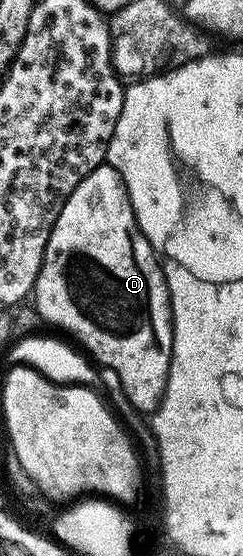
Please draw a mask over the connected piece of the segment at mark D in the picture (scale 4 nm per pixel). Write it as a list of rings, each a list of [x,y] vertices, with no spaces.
[[[98,166],[68,196],[48,236],[32,305],[43,323],[67,330],[99,367],[112,368],[139,412],[157,410],[170,371],[174,335],[170,293],[161,261],[136,224],[116,168]]]

